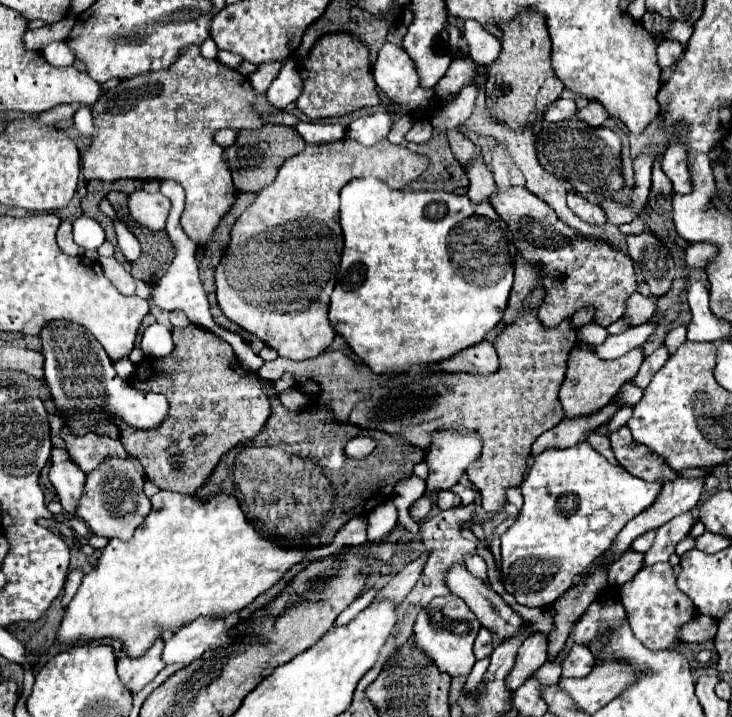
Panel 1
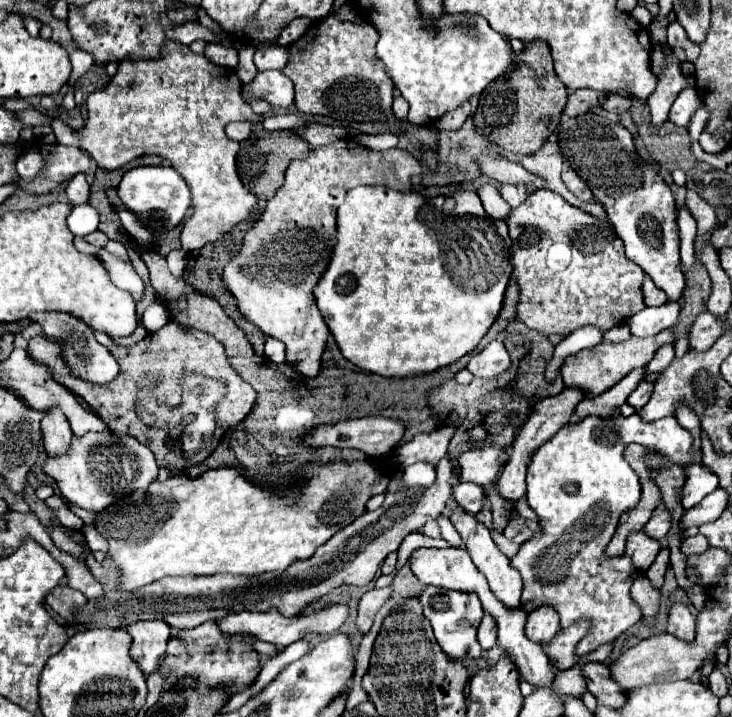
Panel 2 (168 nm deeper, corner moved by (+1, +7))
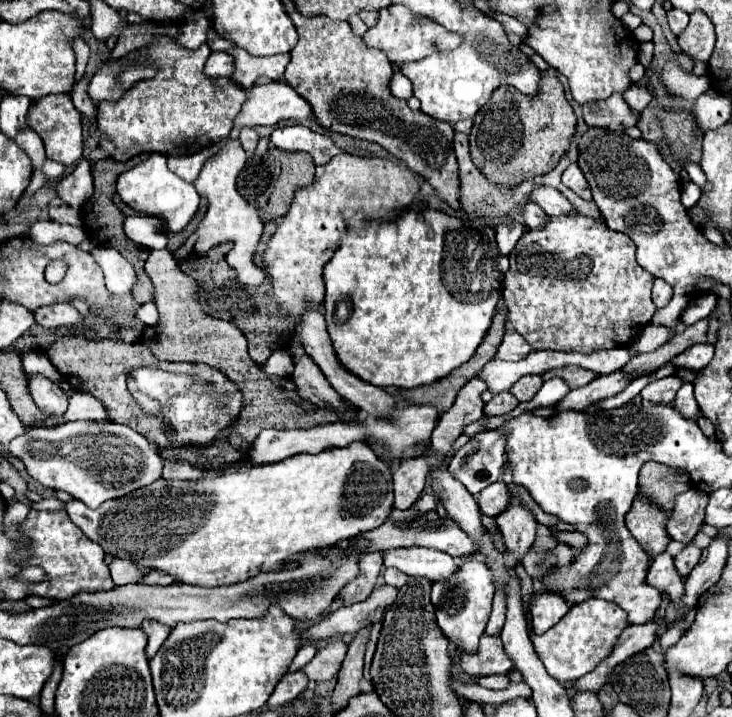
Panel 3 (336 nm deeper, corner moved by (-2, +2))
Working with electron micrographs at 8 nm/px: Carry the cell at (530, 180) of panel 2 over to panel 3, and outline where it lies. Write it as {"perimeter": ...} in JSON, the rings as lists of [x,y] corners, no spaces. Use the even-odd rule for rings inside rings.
{"perimeter":[[[538,186],[538,188],[534,188],[530,192],[530,200],[536,202],[548,216],[576,212],[574,208],[570,208],[570,202],[558,190],[554,190],[550,186]]]}

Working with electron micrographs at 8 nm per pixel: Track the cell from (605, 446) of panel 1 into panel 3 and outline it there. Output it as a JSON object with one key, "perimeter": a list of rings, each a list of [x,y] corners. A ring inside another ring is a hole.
{"perimeter":[[[652,460],[644,462],[640,468],[640,494],[664,512],[670,512],[676,494],[686,492],[688,488],[692,488],[692,480],[688,486],[688,474],[680,468],[670,468]]]}

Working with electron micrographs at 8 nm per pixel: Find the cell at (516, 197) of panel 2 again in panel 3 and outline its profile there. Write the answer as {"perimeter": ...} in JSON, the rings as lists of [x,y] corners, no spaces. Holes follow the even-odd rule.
{"perimeter":[[[526,202],[522,206],[522,218],[524,218],[524,222],[526,222],[528,228],[538,228],[538,226],[542,226],[542,222],[546,222],[548,216],[546,216],[546,212],[538,204]]]}

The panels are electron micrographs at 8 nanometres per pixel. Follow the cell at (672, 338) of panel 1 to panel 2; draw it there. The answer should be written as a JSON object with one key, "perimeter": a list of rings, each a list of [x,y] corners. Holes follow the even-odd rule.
{"perimeter":[[[663,345],[663,347],[655,353],[653,361],[647,365],[645,375],[651,375],[651,373],[659,373],[659,371],[663,371],[663,369],[673,361],[673,357],[675,357],[673,345]]]}

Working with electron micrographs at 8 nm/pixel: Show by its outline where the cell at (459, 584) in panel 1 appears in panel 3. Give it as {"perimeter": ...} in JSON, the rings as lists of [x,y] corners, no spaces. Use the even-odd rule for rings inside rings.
{"perimeter":[[[398,548],[384,552],[384,566],[394,566],[410,578],[424,578],[428,582],[446,582],[458,572],[456,558],[440,550],[426,548]]]}

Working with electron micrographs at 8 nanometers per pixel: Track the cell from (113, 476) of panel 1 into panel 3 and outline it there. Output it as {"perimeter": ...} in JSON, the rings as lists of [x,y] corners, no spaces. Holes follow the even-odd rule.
{"perimeter":[[[66,422],[58,428],[28,428],[26,436],[10,442],[10,454],[22,458],[28,474],[42,486],[68,492],[88,508],[156,482],[164,460],[158,448],[136,430],[114,422]]]}

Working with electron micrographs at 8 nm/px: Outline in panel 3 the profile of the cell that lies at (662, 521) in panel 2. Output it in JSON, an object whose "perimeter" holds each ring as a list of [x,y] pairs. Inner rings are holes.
{"perimeter":[[[690,488],[688,492],[678,494],[674,510],[670,512],[666,524],[668,536],[672,540],[688,544],[702,526],[706,504],[708,504],[708,494],[702,494],[702,490],[698,488]]]}

